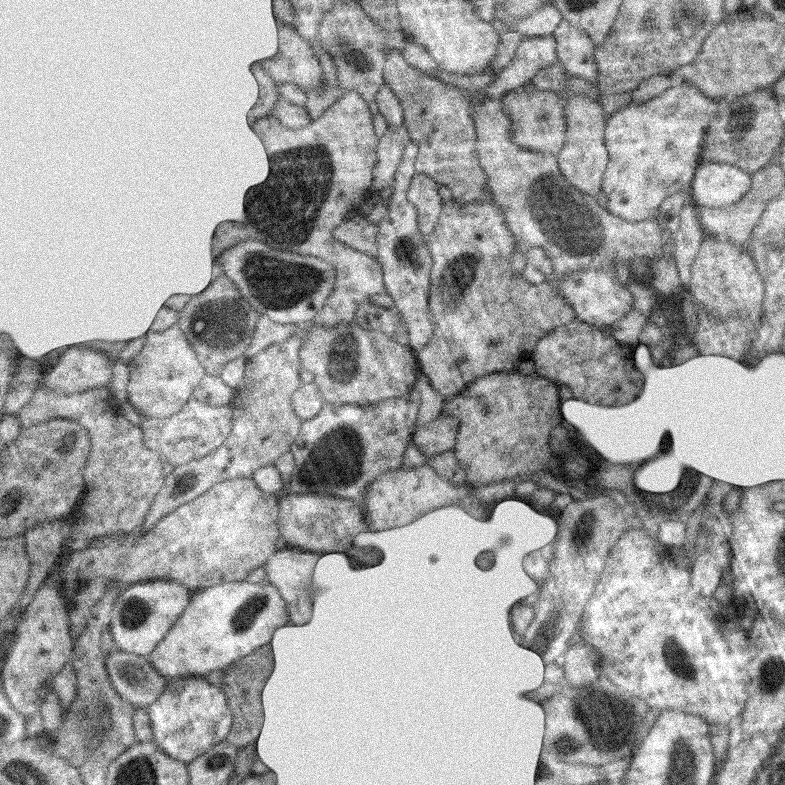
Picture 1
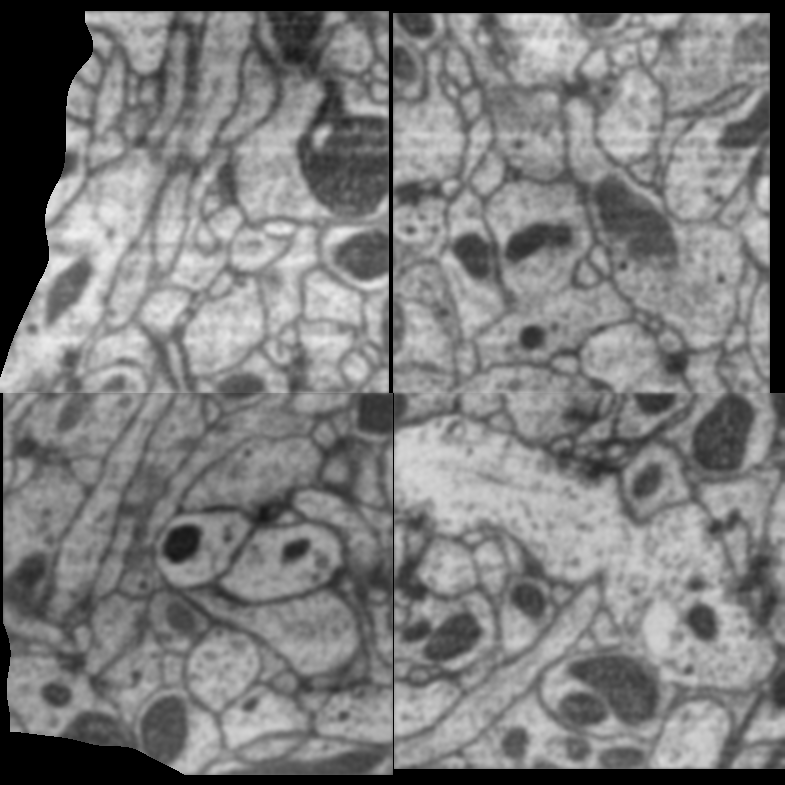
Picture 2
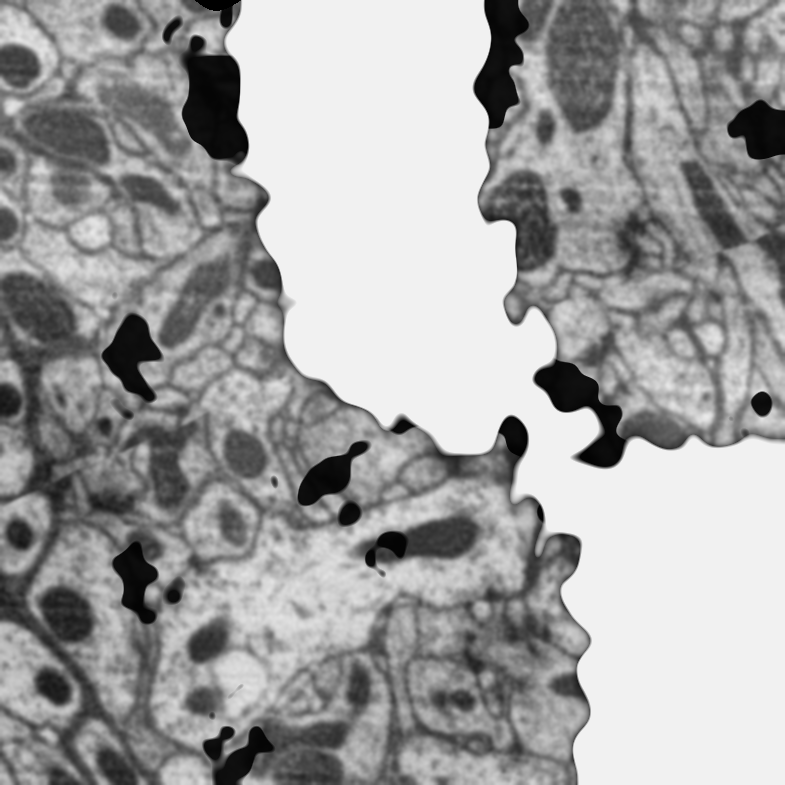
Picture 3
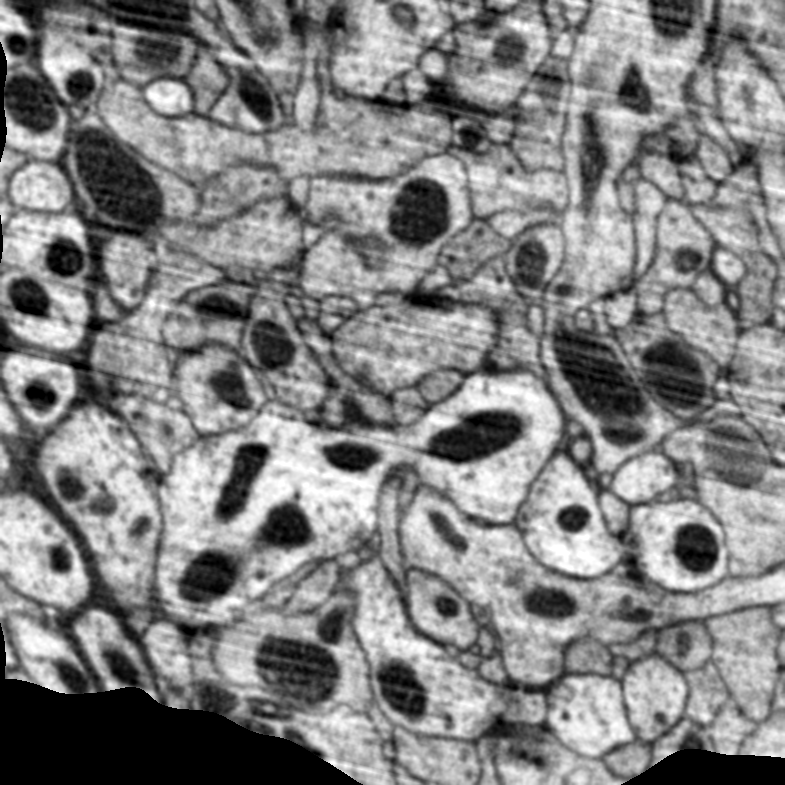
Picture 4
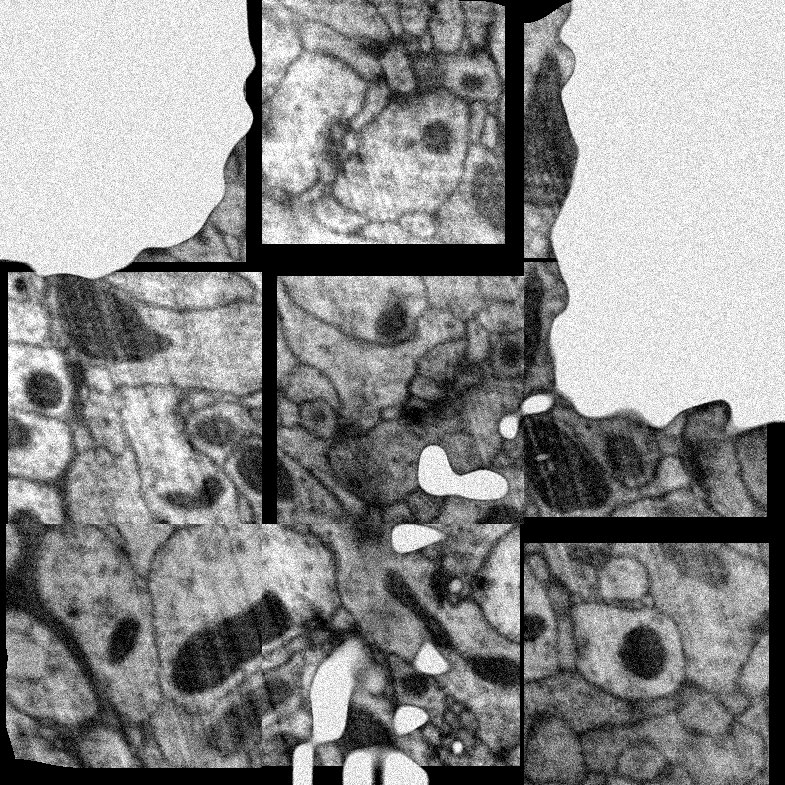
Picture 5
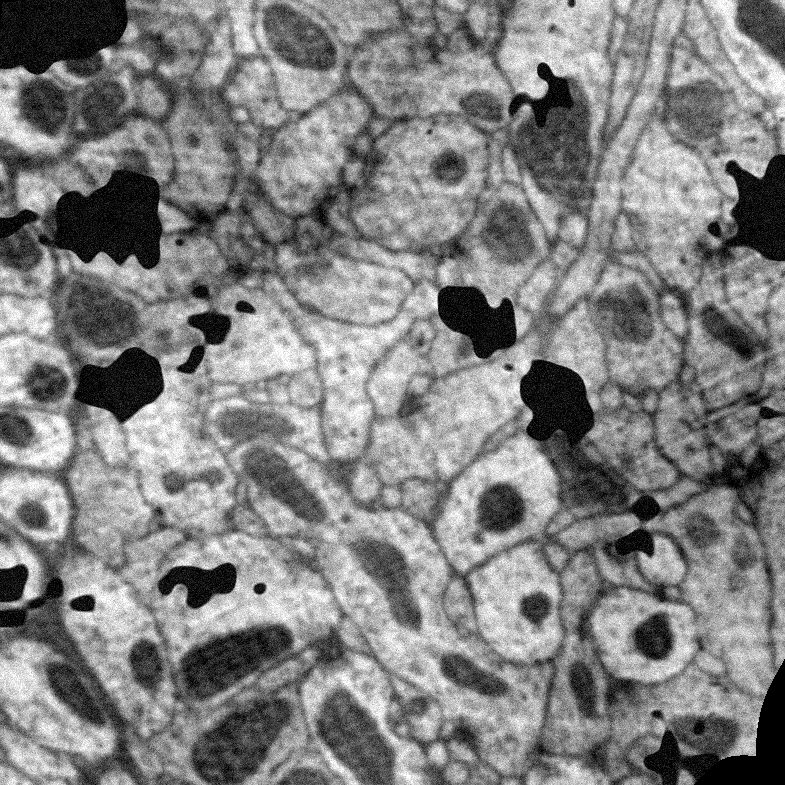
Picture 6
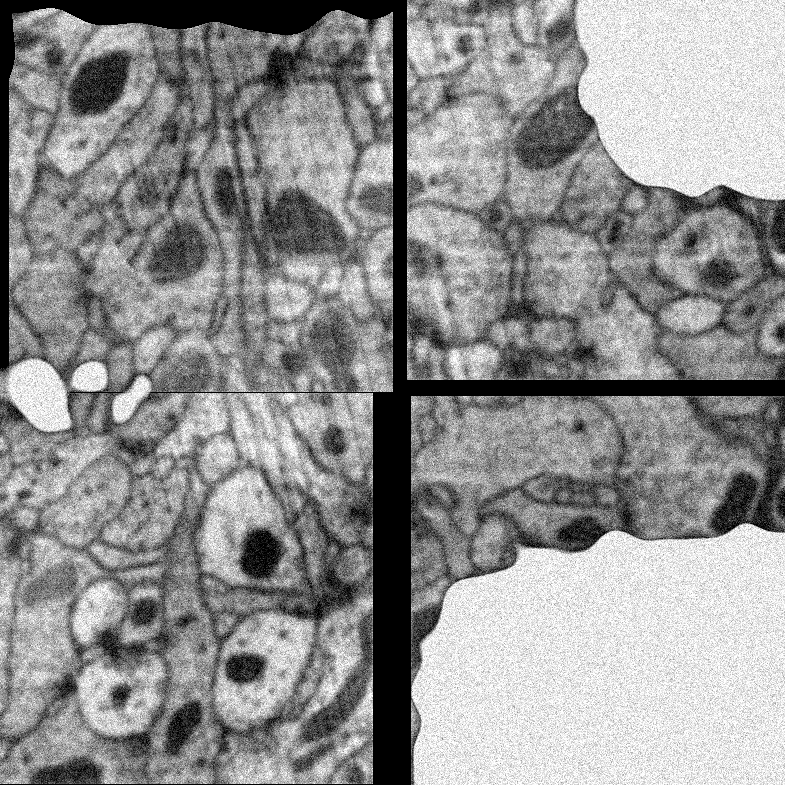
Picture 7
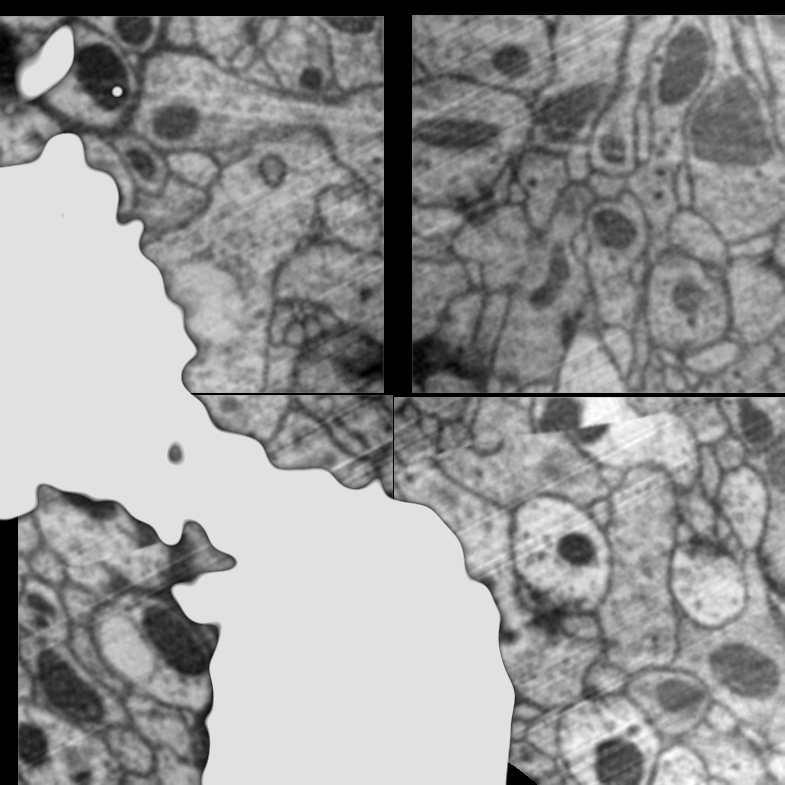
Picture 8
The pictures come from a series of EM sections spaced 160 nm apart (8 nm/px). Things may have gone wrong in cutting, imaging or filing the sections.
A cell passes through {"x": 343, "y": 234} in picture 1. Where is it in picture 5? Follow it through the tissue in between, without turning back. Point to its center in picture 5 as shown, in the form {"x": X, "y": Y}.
{"x": 456, "y": 291}

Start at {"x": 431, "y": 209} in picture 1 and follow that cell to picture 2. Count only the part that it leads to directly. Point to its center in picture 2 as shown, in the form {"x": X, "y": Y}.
{"x": 490, "y": 174}

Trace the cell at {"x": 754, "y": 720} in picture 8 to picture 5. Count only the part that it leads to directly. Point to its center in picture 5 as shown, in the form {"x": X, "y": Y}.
{"x": 740, "y": 758}

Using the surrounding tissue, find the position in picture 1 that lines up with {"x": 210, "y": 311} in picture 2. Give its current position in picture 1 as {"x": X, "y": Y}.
{"x": 145, "y": 355}

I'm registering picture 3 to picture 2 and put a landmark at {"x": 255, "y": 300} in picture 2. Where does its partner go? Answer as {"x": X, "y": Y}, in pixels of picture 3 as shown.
{"x": 637, "y": 346}

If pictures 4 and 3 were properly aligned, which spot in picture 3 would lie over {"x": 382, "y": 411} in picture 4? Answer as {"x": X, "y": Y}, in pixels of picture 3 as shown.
{"x": 374, "y": 512}

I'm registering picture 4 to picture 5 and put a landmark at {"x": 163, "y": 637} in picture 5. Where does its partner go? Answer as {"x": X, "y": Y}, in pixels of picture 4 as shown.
{"x": 183, "y": 543}

